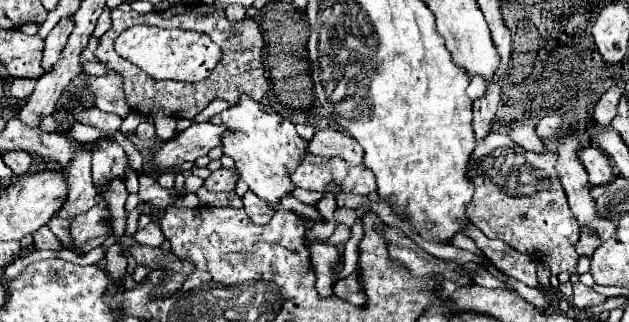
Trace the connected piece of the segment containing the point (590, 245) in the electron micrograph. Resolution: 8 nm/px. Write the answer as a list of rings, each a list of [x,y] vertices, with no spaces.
[[[581,227],[581,237],[579,237],[577,245],[575,245],[577,253],[591,257],[593,251],[595,251],[599,245],[601,245],[601,241],[595,237],[595,231],[589,231],[589,227]]]

